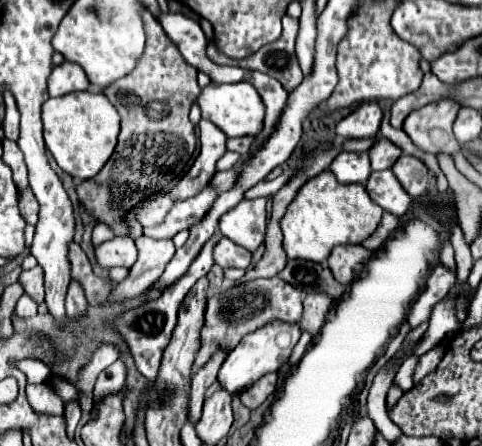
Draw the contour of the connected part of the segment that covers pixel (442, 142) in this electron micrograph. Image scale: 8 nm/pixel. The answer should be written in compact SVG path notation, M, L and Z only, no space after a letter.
M451 99L435 101L415 109L415 113L409 113L407 121L403 121L403 131L413 139L415 145L429 153L451 153L459 149L459 145L453 143L453 123L459 109L461 105Z

